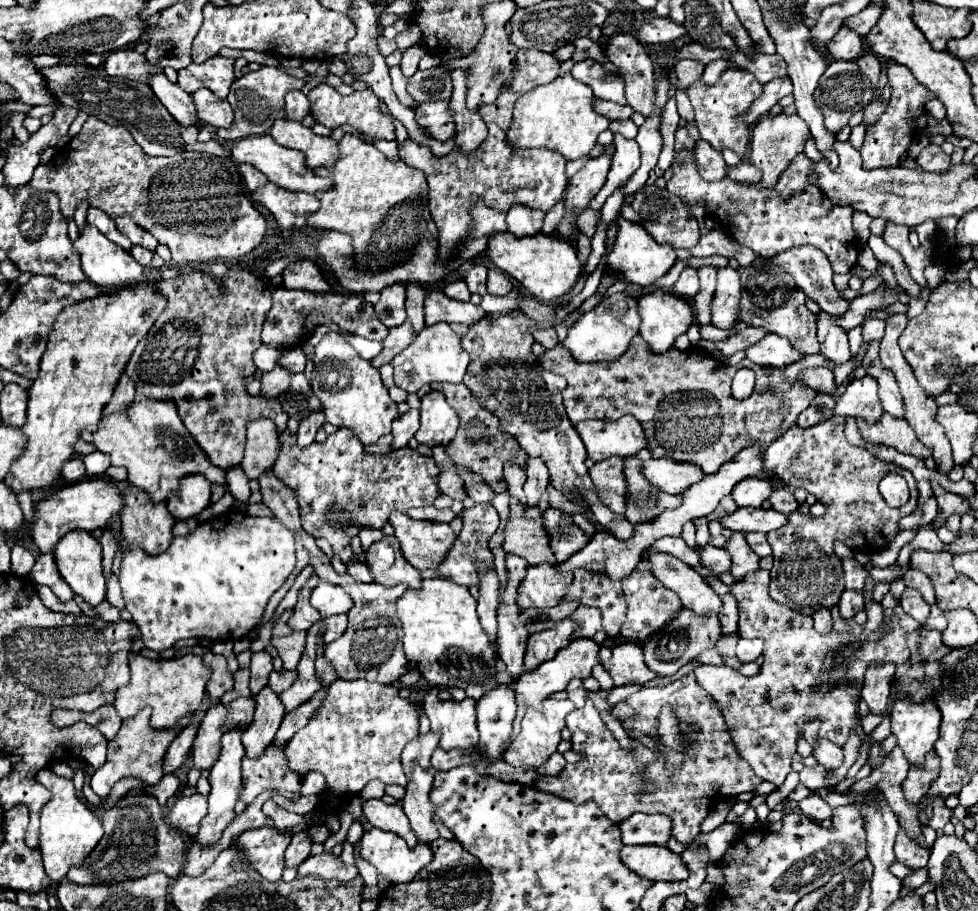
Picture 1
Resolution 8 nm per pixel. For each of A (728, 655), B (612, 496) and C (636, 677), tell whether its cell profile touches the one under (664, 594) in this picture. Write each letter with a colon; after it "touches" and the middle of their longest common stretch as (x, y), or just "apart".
A: apart
B: apart
C: touches (632, 640)

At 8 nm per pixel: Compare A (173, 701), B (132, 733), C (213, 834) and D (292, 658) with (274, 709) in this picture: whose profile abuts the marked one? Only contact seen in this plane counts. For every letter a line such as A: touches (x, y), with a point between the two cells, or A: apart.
A: apart
B: apart
C: touches (242, 742)
D: apart

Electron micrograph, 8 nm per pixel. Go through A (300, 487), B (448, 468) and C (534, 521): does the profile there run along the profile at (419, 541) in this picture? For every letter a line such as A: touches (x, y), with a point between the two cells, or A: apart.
A: touches (395, 510)
B: apart
C: apart

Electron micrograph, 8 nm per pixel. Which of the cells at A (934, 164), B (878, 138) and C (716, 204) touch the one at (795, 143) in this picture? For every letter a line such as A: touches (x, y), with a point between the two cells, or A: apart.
A: apart
B: apart
C: touches (781, 174)

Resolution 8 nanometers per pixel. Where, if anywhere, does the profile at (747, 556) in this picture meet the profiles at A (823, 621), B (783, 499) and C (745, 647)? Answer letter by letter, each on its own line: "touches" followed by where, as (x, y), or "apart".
A: apart
B: apart
C: apart

